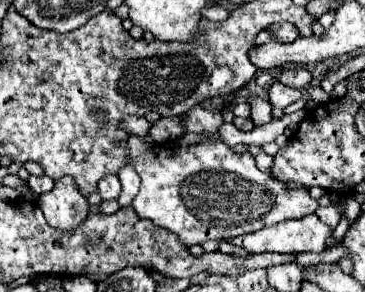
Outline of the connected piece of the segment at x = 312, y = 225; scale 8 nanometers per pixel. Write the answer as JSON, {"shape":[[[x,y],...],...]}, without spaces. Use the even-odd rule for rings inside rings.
{"shape":[[[317,214],[303,216],[299,220],[279,222],[259,232],[233,238],[231,244],[251,254],[259,252],[323,252],[325,240],[331,234],[329,226],[323,224]]]}

